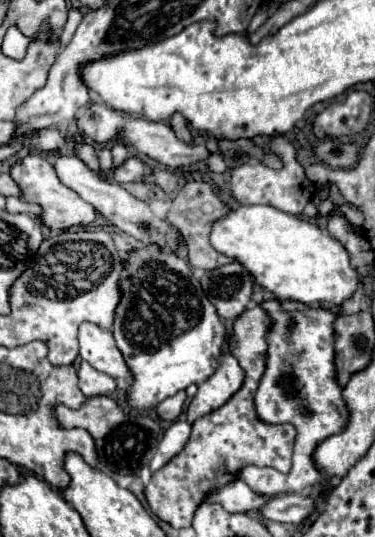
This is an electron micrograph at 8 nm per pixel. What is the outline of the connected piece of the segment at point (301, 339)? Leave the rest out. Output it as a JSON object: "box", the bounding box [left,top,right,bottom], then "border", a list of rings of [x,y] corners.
{"box":[239,300,349,496],"border":[[[285,300],[285,302],[261,302],[261,306],[269,312],[273,324],[269,328],[267,334],[267,370],[261,378],[261,384],[257,388],[255,394],[255,410],[257,416],[263,422],[269,424],[283,424],[283,422],[291,422],[297,428],[297,440],[295,440],[295,450],[293,450],[293,468],[289,474],[281,474],[275,468],[259,468],[259,466],[247,466],[239,472],[239,478],[243,482],[247,482],[255,492],[259,494],[269,494],[269,496],[281,496],[281,494],[291,494],[291,492],[301,492],[305,488],[315,486],[317,482],[321,482],[321,474],[317,474],[317,466],[313,462],[313,452],[315,448],[327,440],[333,434],[339,434],[347,422],[349,422],[349,410],[347,410],[347,402],[343,400],[341,388],[335,384],[335,362],[333,362],[333,320],[337,318],[337,314],[319,310],[319,308],[311,308],[307,304],[299,304],[293,300]]]}

